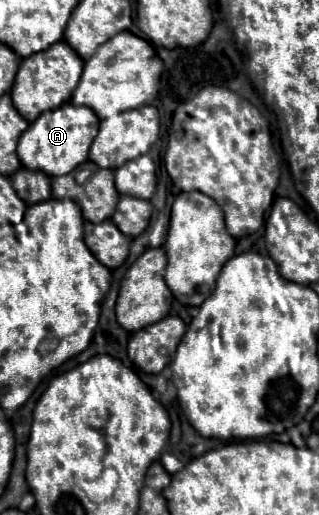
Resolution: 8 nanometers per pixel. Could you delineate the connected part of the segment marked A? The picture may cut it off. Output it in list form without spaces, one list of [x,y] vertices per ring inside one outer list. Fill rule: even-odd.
[[[63,104],[57,110],[41,114],[35,122],[29,124],[29,130],[25,130],[17,146],[17,156],[29,170],[39,170],[47,176],[69,174],[89,158],[89,146],[97,136],[97,126],[99,118],[87,106]]]

